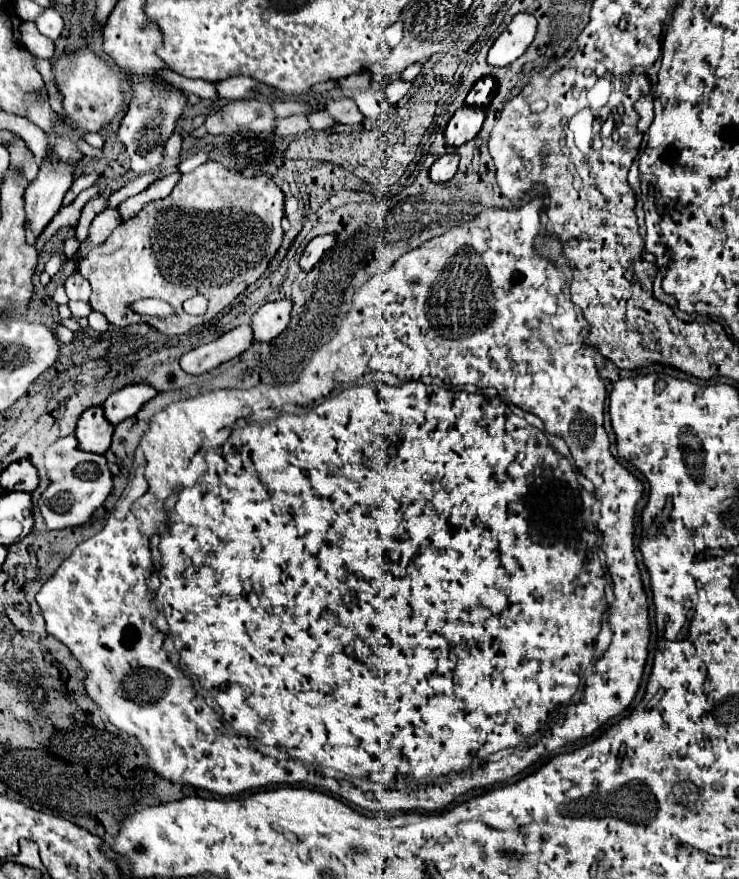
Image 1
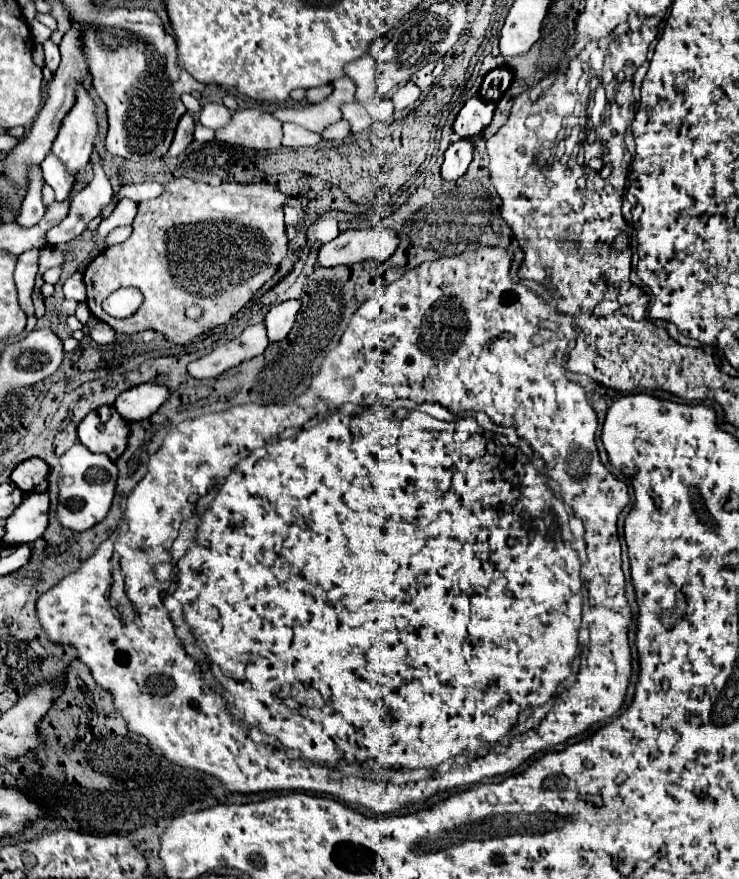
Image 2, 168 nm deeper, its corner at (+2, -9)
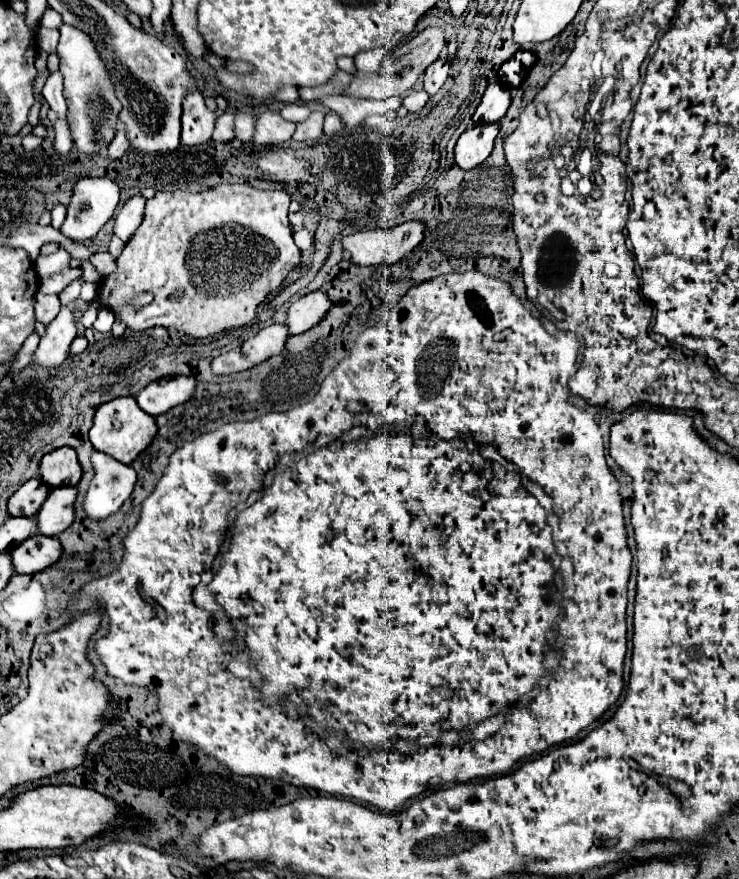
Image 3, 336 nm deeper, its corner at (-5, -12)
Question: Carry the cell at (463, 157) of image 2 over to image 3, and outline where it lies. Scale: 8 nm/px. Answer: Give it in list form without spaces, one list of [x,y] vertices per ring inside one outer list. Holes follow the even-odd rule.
[[[479,124],[465,130],[455,144],[455,162],[463,170],[479,166],[493,150],[493,140],[499,132],[499,124]]]

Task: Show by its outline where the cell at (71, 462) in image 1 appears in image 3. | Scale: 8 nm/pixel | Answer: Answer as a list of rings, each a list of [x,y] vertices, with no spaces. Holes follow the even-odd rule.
[[[103,452],[91,454],[91,466],[95,476],[87,488],[83,510],[93,520],[105,520],[115,514],[131,496],[137,474],[133,466],[119,464]]]

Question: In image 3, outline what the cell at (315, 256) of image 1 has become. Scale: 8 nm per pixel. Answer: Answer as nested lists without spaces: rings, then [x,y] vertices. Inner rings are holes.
[[[405,222],[395,228],[375,228],[343,238],[345,260],[357,266],[395,264],[423,240],[421,222]]]

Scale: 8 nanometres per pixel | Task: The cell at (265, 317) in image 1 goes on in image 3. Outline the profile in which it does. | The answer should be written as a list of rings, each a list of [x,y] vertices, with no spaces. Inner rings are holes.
[[[321,290],[309,292],[303,298],[295,300],[289,306],[287,318],[285,318],[285,326],[289,328],[289,334],[301,334],[309,330],[311,326],[315,326],[323,318],[323,314],[329,310],[329,306],[331,302],[327,294]]]

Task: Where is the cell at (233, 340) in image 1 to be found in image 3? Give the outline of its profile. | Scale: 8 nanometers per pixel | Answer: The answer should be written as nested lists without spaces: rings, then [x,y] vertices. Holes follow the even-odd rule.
[[[273,324],[269,328],[263,328],[253,338],[243,342],[239,348],[229,350],[227,354],[221,354],[211,362],[213,374],[233,374],[249,370],[263,360],[279,354],[287,340],[287,328],[283,324]]]

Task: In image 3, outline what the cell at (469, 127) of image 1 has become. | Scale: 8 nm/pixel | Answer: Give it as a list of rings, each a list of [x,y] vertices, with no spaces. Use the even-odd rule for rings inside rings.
[[[491,84],[485,90],[481,104],[477,106],[477,110],[473,114],[473,124],[495,124],[495,122],[499,122],[507,114],[509,104],[511,104],[509,90],[501,84]]]

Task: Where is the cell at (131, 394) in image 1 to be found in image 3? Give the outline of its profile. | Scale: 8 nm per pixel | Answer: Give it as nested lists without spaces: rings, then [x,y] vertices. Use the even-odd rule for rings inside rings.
[[[173,376],[151,382],[135,396],[135,400],[143,412],[159,416],[187,402],[193,396],[193,390],[195,390],[195,380],[191,376]]]

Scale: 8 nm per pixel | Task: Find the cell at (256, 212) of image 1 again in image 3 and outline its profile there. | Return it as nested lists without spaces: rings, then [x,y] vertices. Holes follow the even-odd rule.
[[[221,184],[221,186],[215,186],[211,190],[205,190],[205,192],[187,192],[187,190],[161,190],[157,192],[151,200],[147,200],[147,206],[145,206],[145,218],[143,218],[143,224],[139,226],[139,230],[131,236],[131,240],[125,244],[121,256],[117,258],[117,270],[109,276],[105,276],[101,280],[101,286],[99,286],[99,302],[109,308],[119,320],[123,320],[127,324],[127,328],[131,330],[147,330],[147,328],[155,328],[155,326],[163,326],[163,328],[175,328],[175,330],[181,330],[193,338],[207,338],[207,336],[215,336],[227,328],[235,328],[235,326],[243,326],[247,322],[253,320],[255,316],[255,310],[257,306],[265,300],[265,296],[279,288],[285,280],[285,276],[289,274],[291,268],[295,268],[299,264],[299,258],[301,258],[301,252],[299,248],[295,246],[293,242],[293,236],[291,236],[291,224],[289,224],[289,204],[291,204],[291,198],[287,192],[283,190],[259,190],[259,188],[253,188],[249,184]],[[143,290],[149,290],[153,292],[153,302],[149,306],[145,306],[143,310],[139,312],[133,312],[129,310],[127,306],[123,306],[123,300],[121,298],[127,298],[129,294],[135,294],[135,292],[143,292]]]

